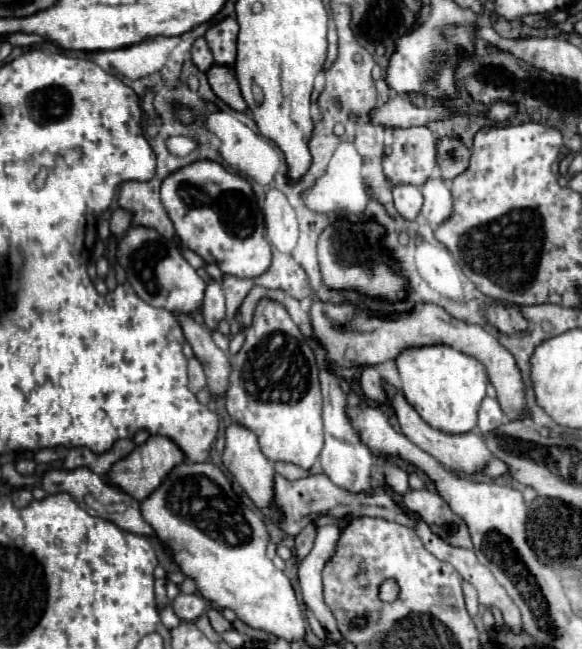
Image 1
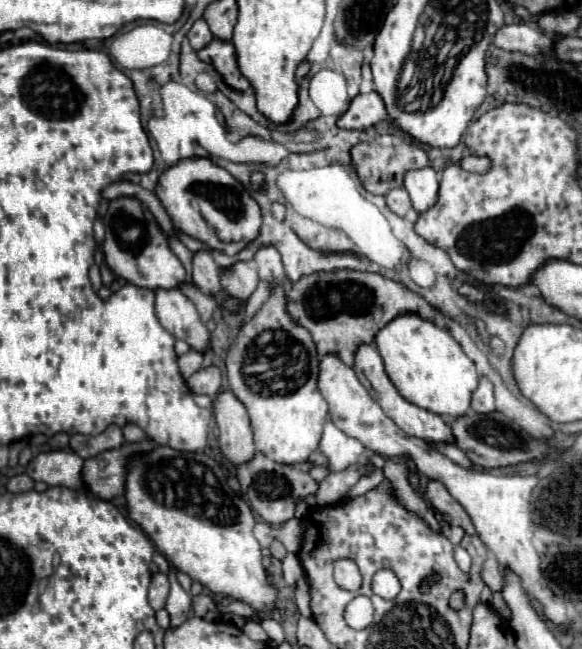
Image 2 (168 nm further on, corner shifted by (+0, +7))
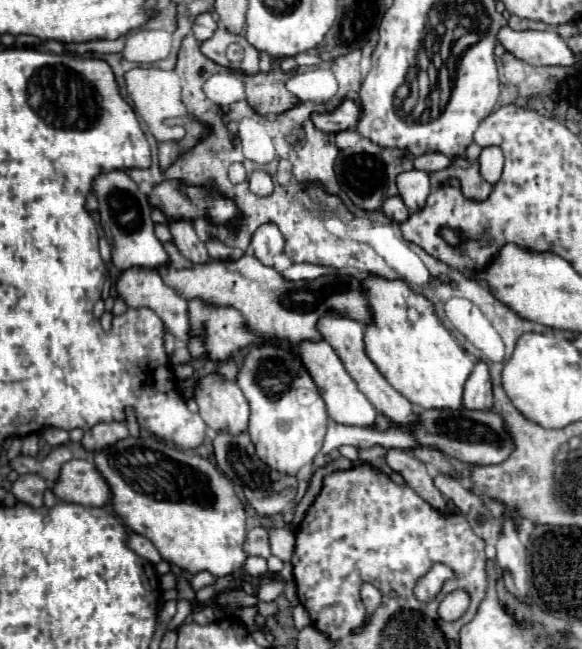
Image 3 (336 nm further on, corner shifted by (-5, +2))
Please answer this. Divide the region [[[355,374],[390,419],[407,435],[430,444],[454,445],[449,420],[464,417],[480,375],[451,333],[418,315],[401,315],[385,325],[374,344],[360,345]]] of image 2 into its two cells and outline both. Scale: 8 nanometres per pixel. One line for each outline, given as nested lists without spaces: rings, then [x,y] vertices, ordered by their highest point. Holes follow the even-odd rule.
[[[401,315],[377,333],[374,345],[383,358],[383,364],[385,364],[391,383],[395,385],[400,395],[410,400],[410,403],[449,420],[464,417],[468,413],[472,395],[479,385],[480,375],[477,373],[475,363],[467,357],[461,345],[453,339],[448,330],[418,315]]]
[[[374,344],[360,345],[357,354],[355,355],[355,363],[353,364],[355,374],[357,374],[359,381],[366,387],[371,397],[376,400],[390,419],[395,421],[399,429],[405,431],[407,435],[417,437],[430,444],[444,443],[446,445],[454,445],[455,435],[452,435],[452,427],[449,419],[442,418],[442,415],[436,415],[421,407],[417,407],[410,400],[405,399],[400,395],[395,385],[391,383],[389,375],[386,373],[383,358]]]

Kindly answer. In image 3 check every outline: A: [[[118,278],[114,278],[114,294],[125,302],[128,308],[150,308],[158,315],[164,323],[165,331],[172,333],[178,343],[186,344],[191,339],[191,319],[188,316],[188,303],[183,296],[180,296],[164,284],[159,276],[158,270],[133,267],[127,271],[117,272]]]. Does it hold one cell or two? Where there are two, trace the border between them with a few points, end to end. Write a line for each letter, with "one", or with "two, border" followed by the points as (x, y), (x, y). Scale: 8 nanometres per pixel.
A: one

